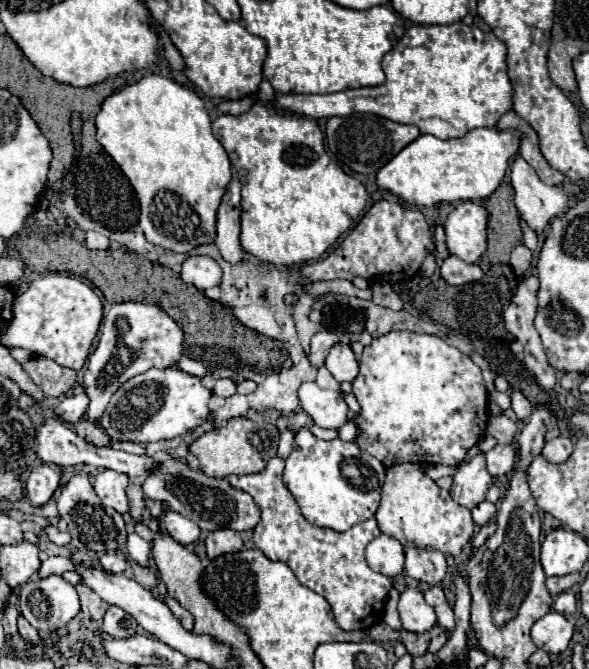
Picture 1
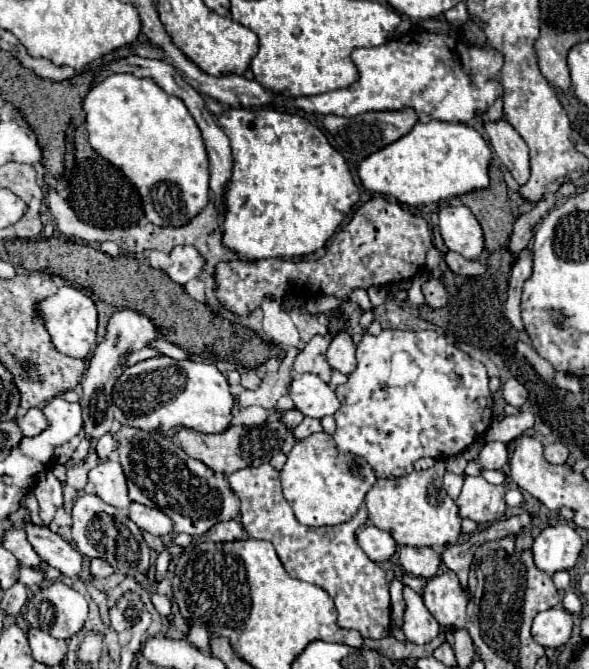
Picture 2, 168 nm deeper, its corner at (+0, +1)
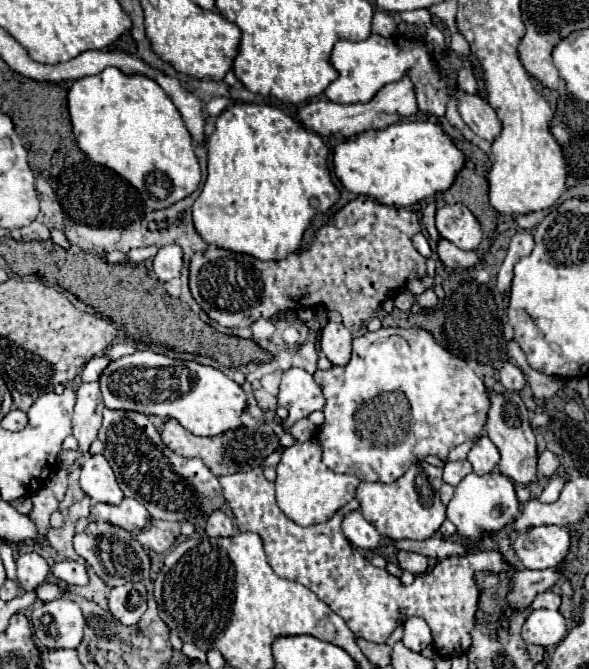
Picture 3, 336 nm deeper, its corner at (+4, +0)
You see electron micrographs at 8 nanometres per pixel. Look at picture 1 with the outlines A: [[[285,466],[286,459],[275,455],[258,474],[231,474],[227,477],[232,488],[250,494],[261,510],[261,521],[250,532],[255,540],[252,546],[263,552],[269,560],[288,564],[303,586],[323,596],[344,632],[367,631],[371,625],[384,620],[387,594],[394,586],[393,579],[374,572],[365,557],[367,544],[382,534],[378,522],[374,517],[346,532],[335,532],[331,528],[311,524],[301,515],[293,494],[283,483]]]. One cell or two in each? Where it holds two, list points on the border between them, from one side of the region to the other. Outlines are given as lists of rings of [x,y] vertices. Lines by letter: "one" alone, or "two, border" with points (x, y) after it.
A: one

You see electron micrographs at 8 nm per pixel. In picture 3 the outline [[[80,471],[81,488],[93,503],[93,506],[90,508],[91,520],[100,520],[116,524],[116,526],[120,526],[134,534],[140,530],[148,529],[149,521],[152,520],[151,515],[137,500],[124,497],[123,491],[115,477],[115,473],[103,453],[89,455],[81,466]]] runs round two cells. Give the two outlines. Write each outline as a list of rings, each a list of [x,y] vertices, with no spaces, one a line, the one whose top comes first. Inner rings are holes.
[[[103,453],[89,455],[80,471],[81,488],[93,504],[121,504],[123,491]]]
[[[123,497],[123,501],[119,505],[94,503],[90,509],[91,520],[116,524],[134,534],[148,529],[149,521],[152,520],[143,505],[128,497]]]

